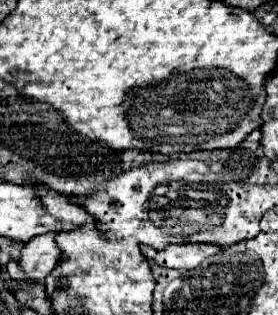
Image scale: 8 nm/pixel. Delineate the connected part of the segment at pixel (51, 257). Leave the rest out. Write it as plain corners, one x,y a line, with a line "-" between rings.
46,232
46,234
34,236
22,246
18,266
30,280
42,282
52,272
58,260
60,260
60,250
56,248
54,234

